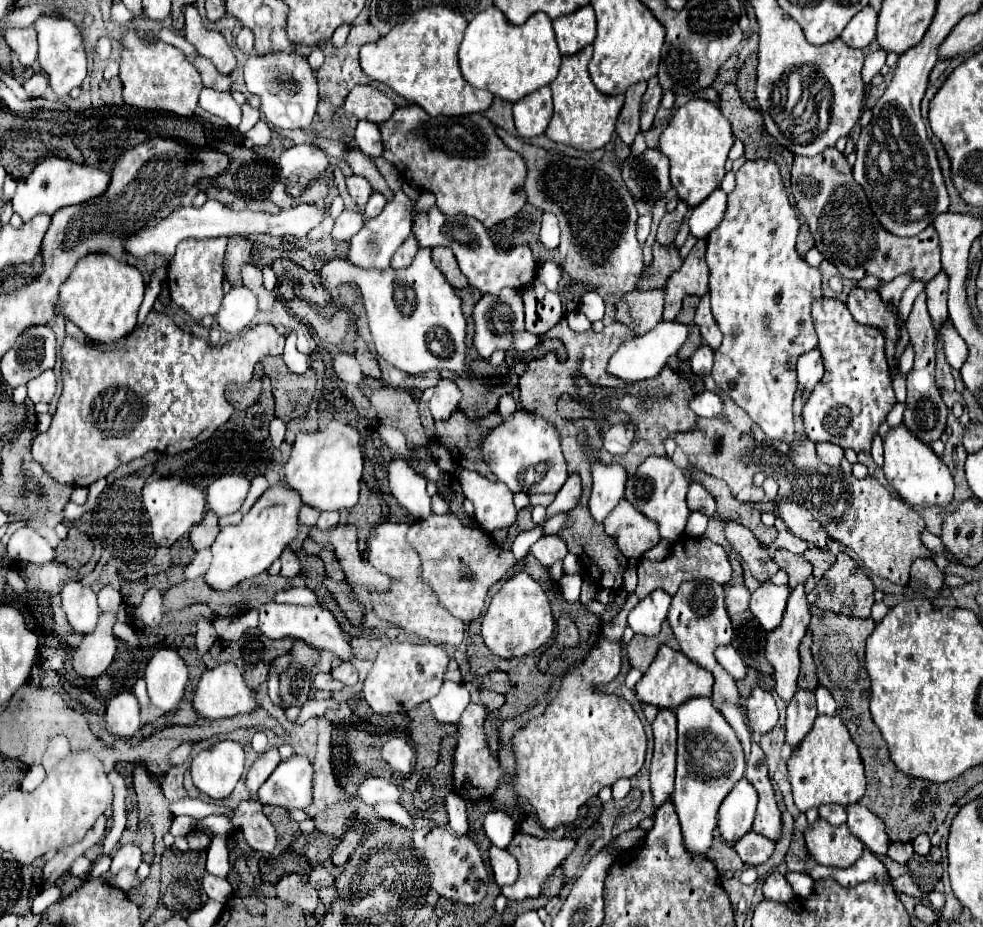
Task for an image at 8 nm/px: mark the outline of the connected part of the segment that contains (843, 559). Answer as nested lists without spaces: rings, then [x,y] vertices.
[[[837,554],[837,562],[823,574],[819,584],[807,594],[807,600],[823,610],[831,610],[855,618],[867,618],[873,606],[873,594],[875,594],[875,586],[869,580],[869,576],[863,572],[863,568],[847,554]]]

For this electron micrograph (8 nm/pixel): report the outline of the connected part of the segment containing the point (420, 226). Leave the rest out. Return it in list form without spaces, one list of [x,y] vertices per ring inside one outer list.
[[[433,206],[427,214],[419,214],[415,218],[415,238],[419,246],[451,248],[469,284],[479,288],[485,294],[499,294],[503,288],[521,290],[529,286],[537,276],[537,264],[531,256],[529,246],[517,246],[511,252],[499,254],[493,240],[489,238],[487,228],[479,224],[479,220],[469,218],[469,216],[445,216],[443,212],[439,212],[437,206]]]

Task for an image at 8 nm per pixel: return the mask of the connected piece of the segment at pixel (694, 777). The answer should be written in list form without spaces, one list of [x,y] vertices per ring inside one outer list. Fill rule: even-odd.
[[[697,696],[683,702],[677,710],[679,724],[679,742],[677,742],[677,778],[671,800],[675,804],[685,850],[691,856],[705,858],[717,828],[717,812],[723,798],[731,792],[737,780],[743,778],[745,758],[743,748],[727,724],[723,714],[711,704],[709,698]],[[707,778],[707,780],[703,780]]]

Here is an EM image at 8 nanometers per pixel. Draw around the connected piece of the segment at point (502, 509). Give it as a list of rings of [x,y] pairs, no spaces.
[[[461,470],[459,482],[465,498],[473,502],[475,520],[483,530],[493,532],[515,522],[517,508],[513,506],[513,494],[503,482],[491,482],[473,470]]]

